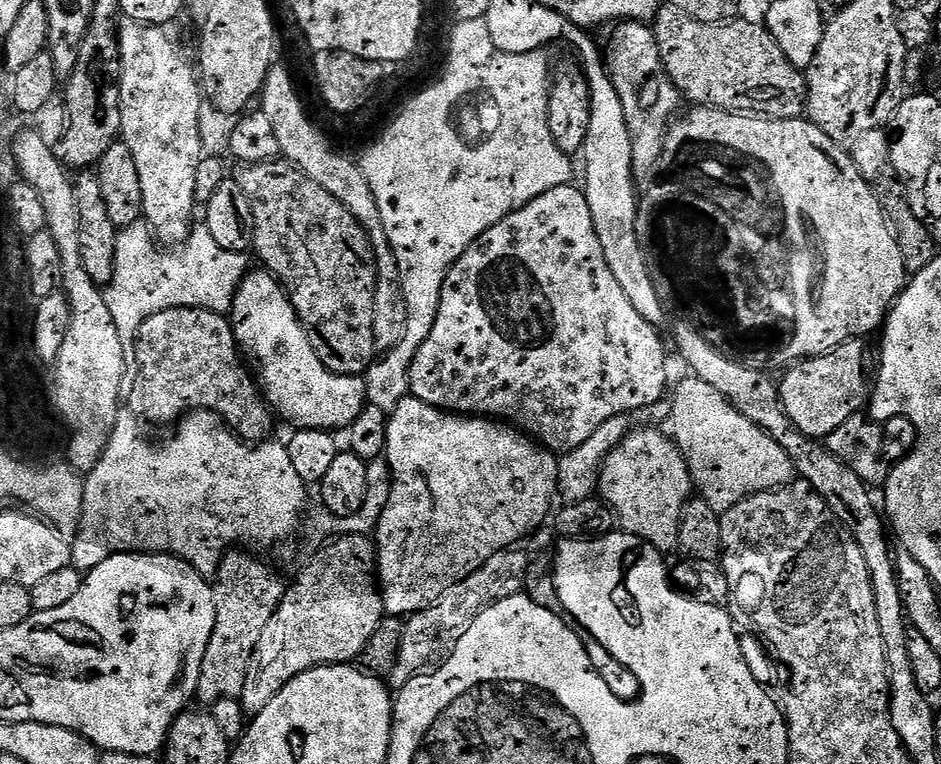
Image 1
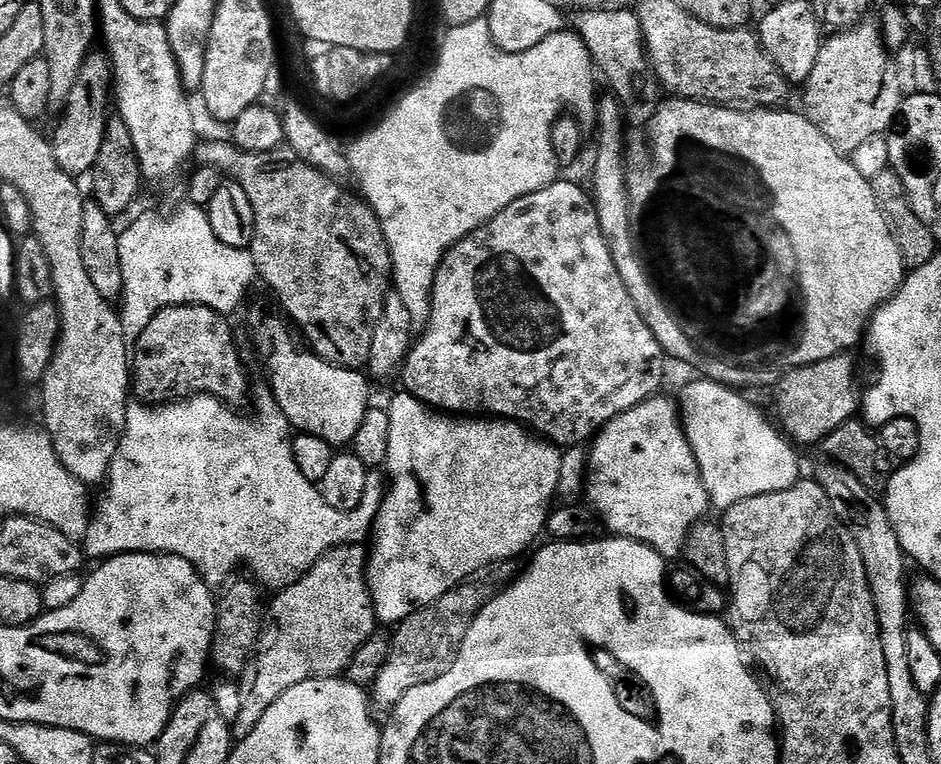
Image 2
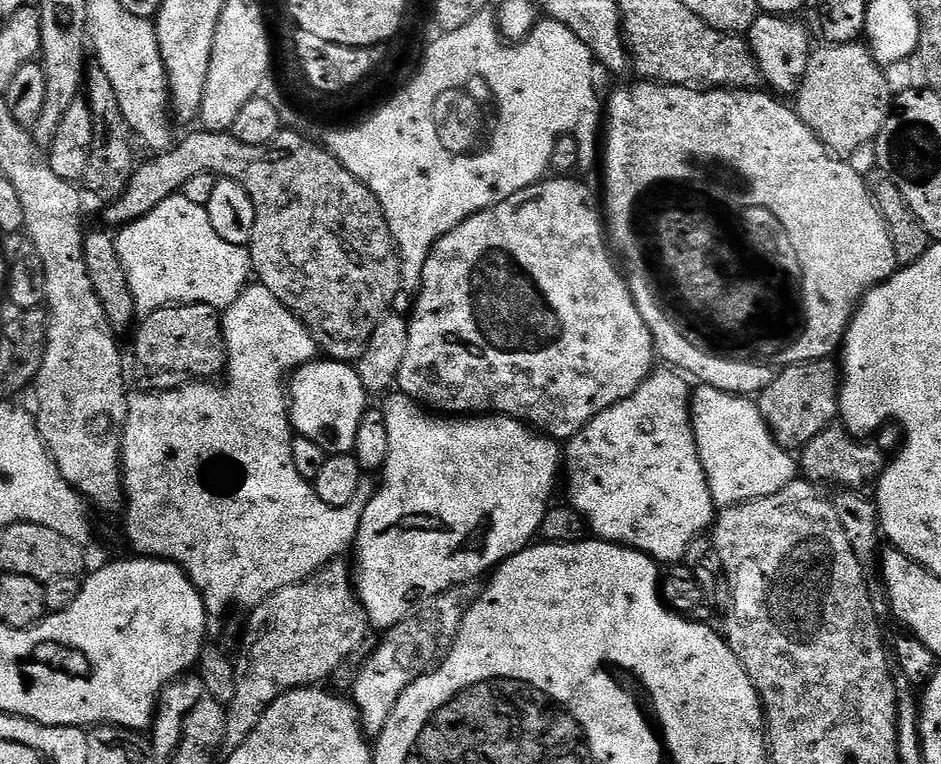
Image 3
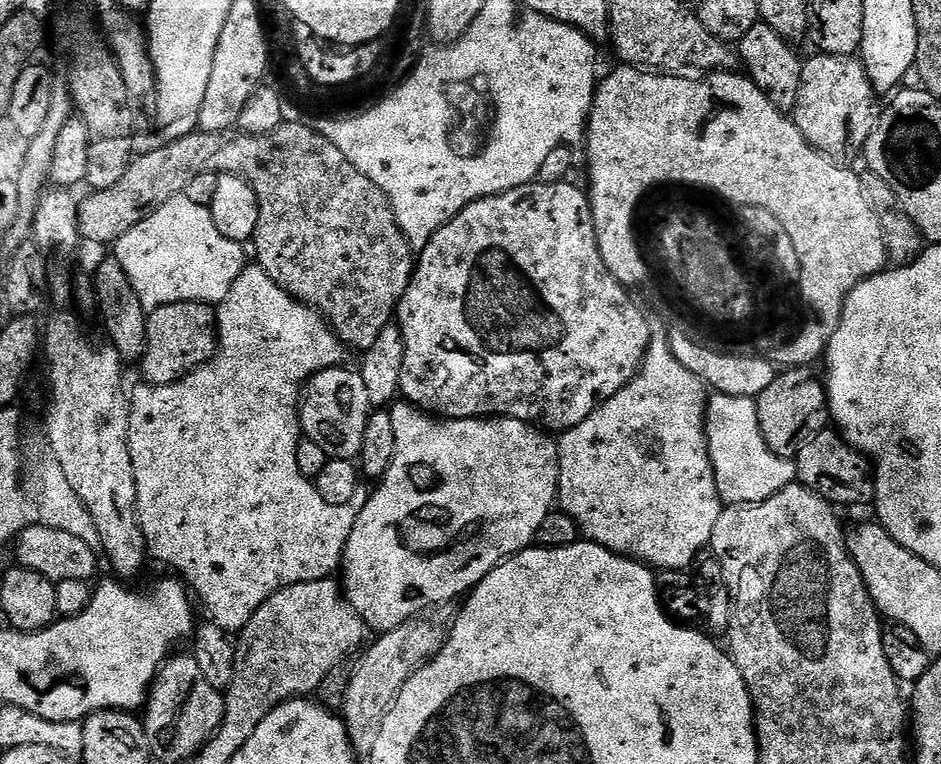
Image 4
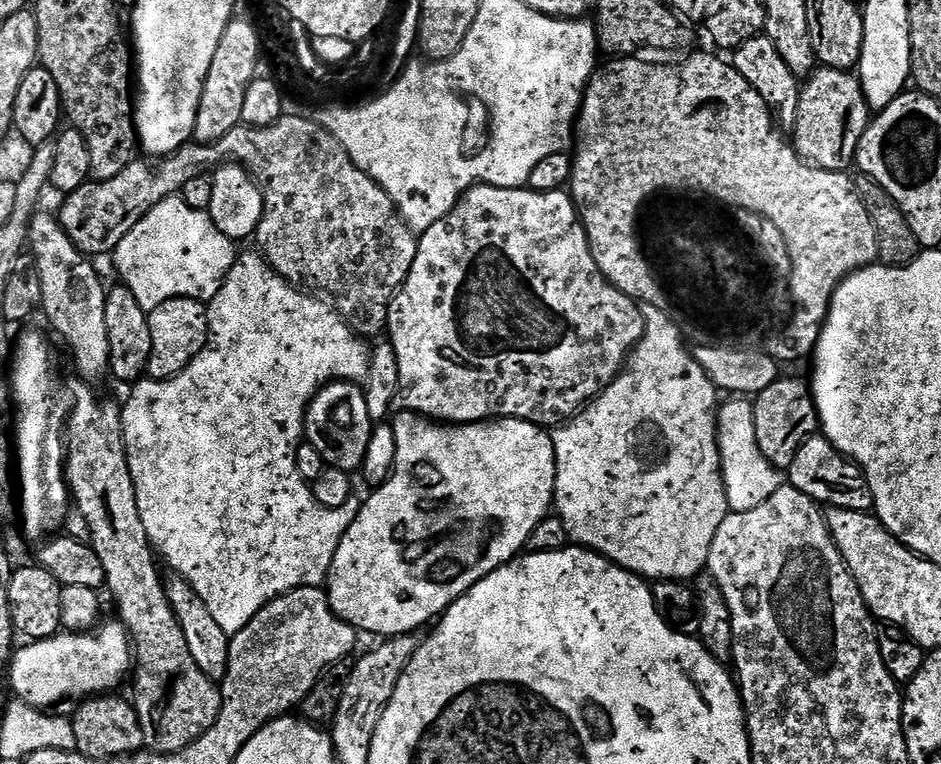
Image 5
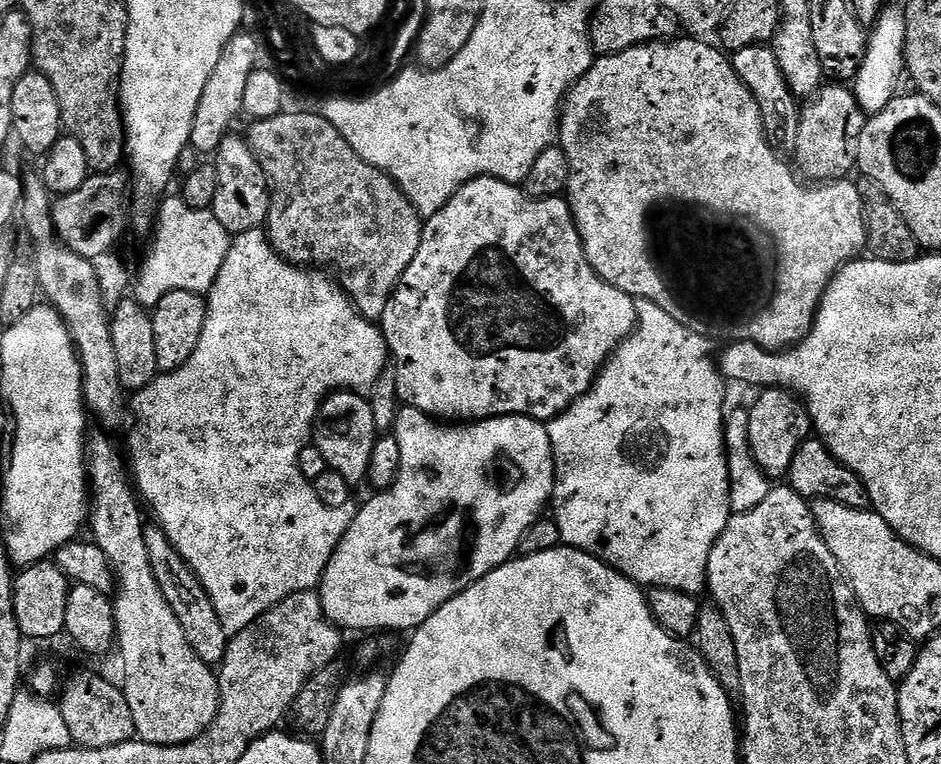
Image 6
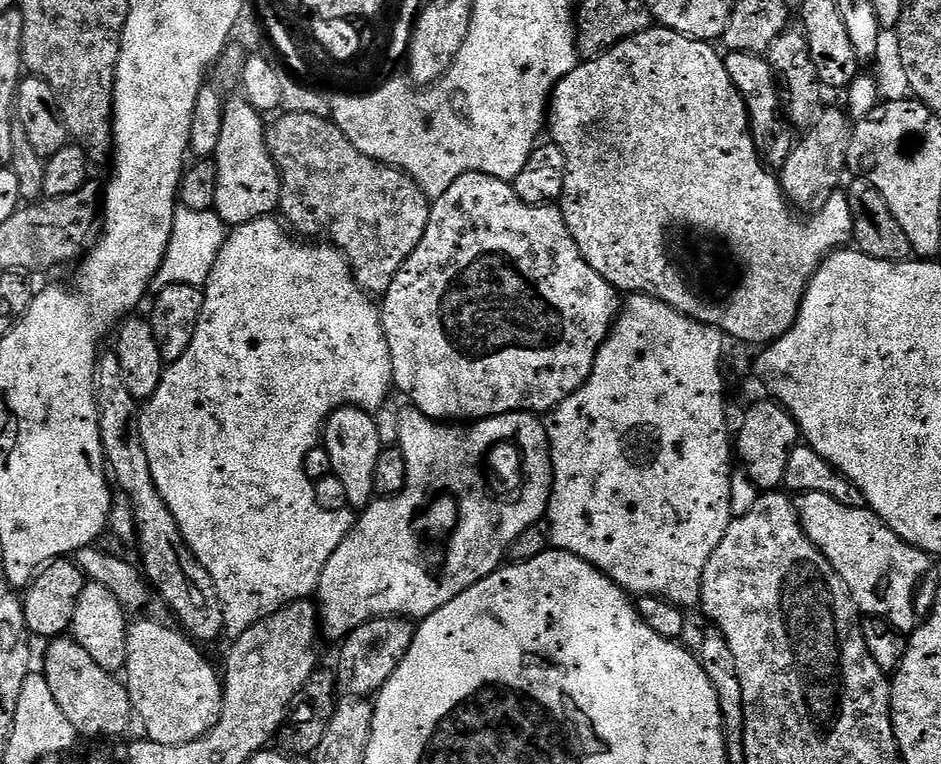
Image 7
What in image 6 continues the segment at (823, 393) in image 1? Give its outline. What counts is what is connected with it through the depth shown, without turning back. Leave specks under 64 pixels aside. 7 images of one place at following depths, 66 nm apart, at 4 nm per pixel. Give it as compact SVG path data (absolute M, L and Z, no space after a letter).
M764 388L761 396L748 408L748 441L754 454L754 462L765 472L769 480L780 482L787 477L790 462L798 454L798 446L809 439L813 431L807 407L794 392L786 388Z

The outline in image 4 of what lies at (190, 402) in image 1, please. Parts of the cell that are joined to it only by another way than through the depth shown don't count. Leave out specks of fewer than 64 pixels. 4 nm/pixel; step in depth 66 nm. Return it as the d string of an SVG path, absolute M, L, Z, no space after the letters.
M178 302L154 308L148 312L146 350L138 362L143 383L166 386L188 376L196 368L208 363L216 354L216 314L213 305L198 302Z

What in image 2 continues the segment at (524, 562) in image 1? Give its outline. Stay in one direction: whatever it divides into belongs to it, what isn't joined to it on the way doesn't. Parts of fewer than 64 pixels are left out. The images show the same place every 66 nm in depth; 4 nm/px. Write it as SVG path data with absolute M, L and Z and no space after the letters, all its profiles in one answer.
M497 562L478 570L433 604L417 608L414 614L395 625L386 666L378 670L376 679L370 685L370 699L379 711L381 708L384 714L391 713L392 709L398 706L398 702L402 702L402 698L406 698L406 694L414 690L414 686L442 678L442 674L452 668L456 652L466 638L474 617L484 609L485 604L490 603L512 583L512 566L508 562Z

